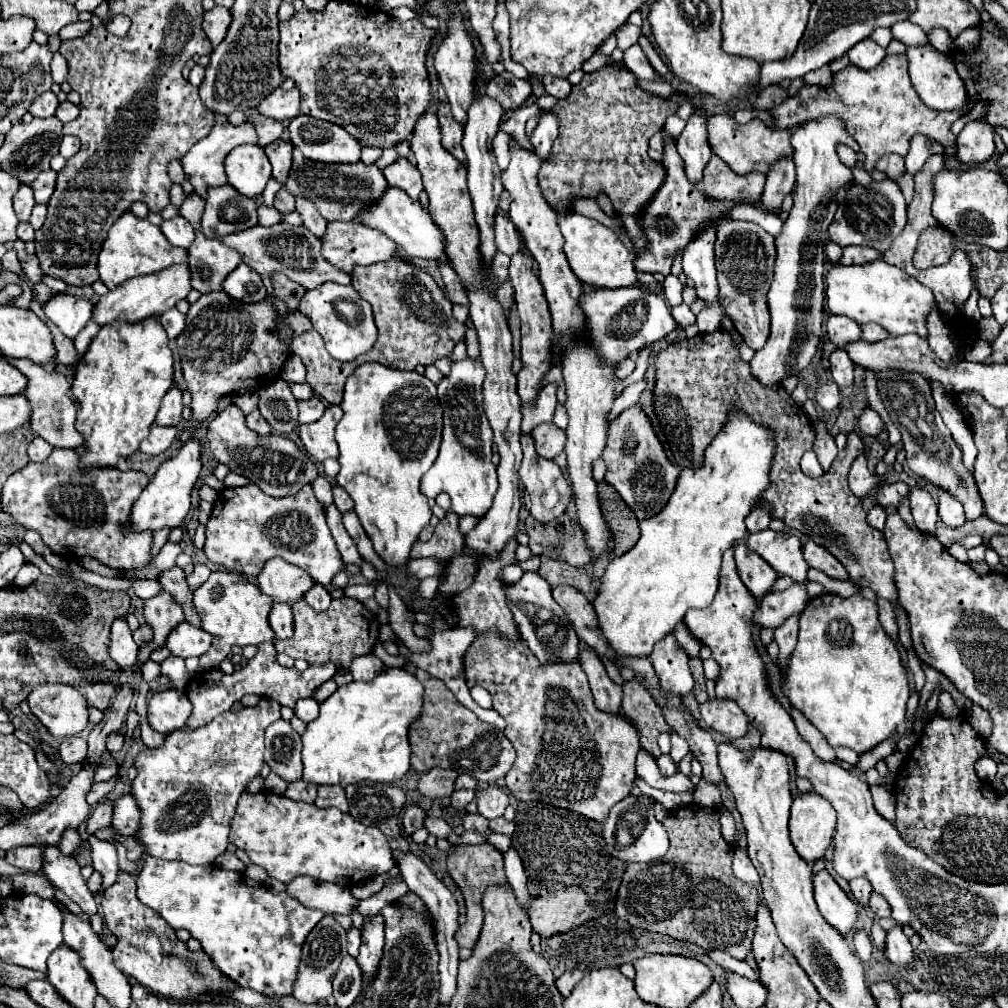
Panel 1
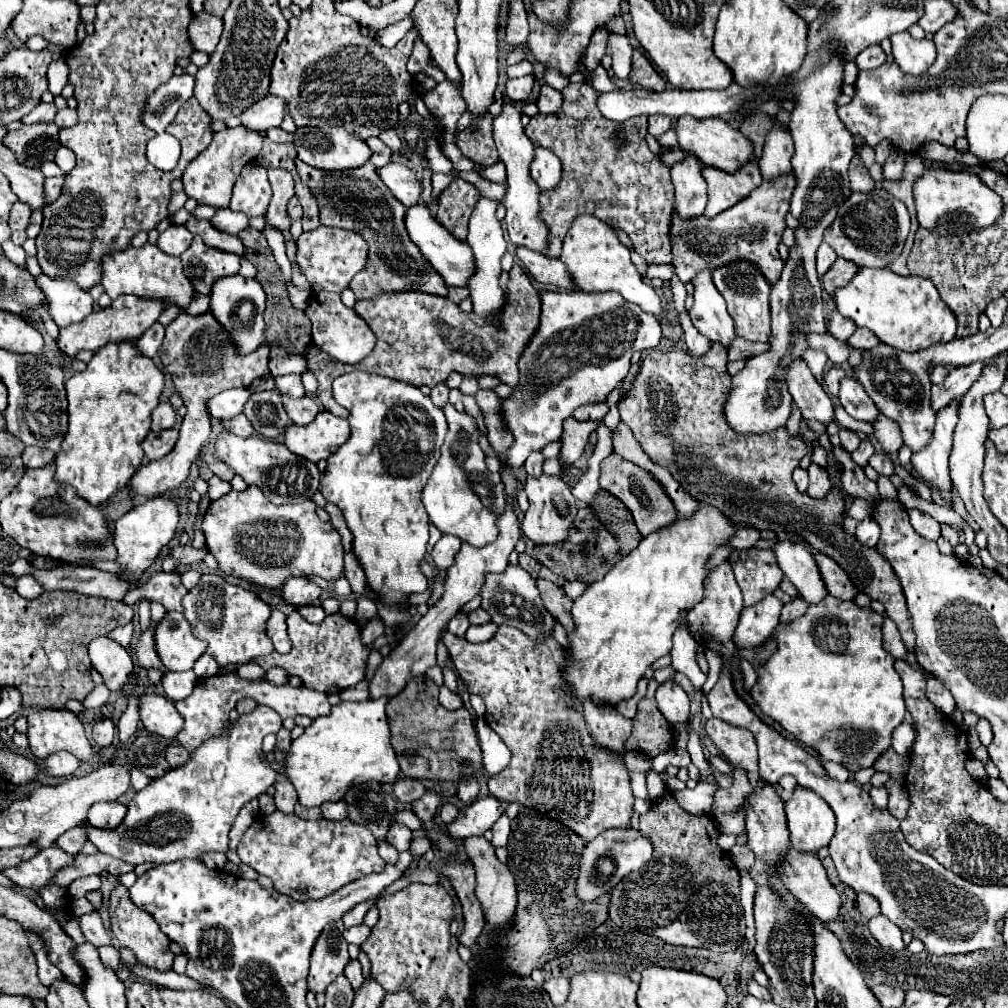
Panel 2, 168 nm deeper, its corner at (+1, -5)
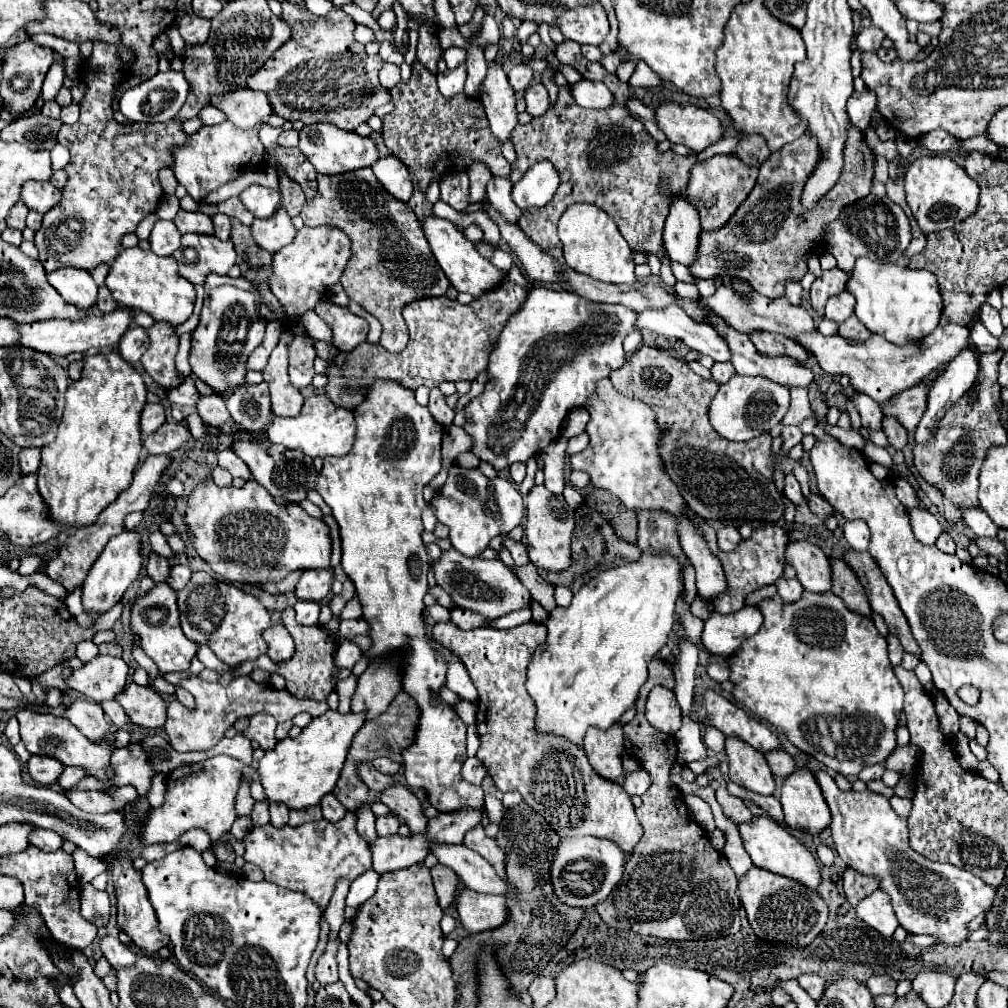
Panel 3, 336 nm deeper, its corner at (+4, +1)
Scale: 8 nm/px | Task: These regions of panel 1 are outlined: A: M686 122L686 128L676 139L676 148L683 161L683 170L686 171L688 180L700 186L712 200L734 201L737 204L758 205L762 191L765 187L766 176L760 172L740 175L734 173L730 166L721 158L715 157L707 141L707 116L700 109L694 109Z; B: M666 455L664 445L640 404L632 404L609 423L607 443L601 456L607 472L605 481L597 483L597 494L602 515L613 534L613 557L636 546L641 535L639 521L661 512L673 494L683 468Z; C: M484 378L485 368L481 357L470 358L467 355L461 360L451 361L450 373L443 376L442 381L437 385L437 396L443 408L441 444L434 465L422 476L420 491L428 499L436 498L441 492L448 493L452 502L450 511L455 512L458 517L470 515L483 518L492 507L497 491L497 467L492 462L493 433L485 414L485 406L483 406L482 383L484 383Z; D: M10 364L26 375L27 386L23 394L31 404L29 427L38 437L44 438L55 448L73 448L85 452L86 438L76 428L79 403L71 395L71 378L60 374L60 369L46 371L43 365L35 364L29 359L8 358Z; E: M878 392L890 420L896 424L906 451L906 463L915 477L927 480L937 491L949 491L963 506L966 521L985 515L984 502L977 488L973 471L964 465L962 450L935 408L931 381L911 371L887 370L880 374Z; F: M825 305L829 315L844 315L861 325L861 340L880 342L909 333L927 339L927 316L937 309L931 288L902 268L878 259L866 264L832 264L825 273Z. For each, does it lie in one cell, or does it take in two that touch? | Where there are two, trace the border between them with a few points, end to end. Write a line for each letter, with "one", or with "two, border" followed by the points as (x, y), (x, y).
A: two, border (713, 155), (703, 168), (700, 185)
B: two, border (604, 481), (615, 489), (639, 520)
C: one
D: one
E: one
F: two, border (861, 325), (867, 322), (878, 323), (891, 336)

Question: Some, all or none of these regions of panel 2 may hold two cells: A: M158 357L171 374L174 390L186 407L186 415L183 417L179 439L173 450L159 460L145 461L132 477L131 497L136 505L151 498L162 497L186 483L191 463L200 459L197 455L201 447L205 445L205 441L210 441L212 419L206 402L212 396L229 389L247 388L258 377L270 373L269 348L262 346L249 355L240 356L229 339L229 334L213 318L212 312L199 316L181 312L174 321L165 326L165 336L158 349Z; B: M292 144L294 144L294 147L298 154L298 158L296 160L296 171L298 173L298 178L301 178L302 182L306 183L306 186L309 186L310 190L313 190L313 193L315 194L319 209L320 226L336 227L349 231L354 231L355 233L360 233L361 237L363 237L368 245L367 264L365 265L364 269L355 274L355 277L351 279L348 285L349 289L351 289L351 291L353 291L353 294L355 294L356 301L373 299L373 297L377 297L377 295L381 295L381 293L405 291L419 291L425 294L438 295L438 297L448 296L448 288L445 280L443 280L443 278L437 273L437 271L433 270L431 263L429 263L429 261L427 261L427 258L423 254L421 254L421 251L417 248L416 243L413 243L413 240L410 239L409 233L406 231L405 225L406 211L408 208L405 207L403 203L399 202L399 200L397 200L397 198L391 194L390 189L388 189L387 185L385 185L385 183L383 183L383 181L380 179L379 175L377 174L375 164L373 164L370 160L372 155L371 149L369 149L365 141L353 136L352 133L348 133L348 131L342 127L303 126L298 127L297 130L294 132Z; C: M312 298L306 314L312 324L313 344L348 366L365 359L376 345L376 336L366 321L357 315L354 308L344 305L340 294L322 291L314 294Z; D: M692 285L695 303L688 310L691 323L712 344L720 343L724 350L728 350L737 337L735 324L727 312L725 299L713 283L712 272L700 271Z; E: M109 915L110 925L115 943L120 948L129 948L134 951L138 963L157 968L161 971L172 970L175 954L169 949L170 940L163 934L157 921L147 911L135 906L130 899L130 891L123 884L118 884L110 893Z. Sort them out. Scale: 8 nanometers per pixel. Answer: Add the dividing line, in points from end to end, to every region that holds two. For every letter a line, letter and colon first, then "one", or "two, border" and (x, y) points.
A: one
B: two, border (298, 157), (302, 162), (306, 162), (310, 166), (325, 170), (355, 168), (370, 160)
C: one
D: one
E: one

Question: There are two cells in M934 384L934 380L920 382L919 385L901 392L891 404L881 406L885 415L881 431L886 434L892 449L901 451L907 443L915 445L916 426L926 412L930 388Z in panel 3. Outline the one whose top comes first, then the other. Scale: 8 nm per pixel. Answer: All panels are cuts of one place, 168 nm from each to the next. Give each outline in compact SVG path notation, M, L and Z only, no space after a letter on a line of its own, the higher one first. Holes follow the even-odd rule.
M934 380L920 382L919 385L901 392L891 404L881 406L885 416L895 417L904 426L908 445L915 445L916 426L926 412L930 388L933 388L934 384Z
M892 416L883 417L881 431L886 434L888 444L892 449L901 451L907 445L907 432L900 421Z

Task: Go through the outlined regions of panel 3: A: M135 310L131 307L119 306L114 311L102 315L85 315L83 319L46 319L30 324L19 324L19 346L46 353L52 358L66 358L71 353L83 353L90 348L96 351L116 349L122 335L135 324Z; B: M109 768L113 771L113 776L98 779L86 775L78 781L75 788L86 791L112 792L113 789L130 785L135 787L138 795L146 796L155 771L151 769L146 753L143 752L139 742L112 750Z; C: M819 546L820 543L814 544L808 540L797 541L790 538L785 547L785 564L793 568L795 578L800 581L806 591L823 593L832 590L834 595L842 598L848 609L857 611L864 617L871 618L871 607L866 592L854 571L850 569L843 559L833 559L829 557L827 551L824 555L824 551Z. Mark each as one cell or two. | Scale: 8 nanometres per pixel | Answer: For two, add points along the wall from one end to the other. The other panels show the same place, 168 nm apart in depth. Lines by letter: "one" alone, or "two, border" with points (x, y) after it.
A: one
B: one
C: two, border (830, 557), (828, 561), (831, 570), (831, 589)

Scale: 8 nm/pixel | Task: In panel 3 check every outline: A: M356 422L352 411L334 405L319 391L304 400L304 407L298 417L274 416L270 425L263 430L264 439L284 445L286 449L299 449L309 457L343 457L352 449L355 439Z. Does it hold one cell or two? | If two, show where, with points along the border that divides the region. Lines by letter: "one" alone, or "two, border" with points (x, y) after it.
A: one

